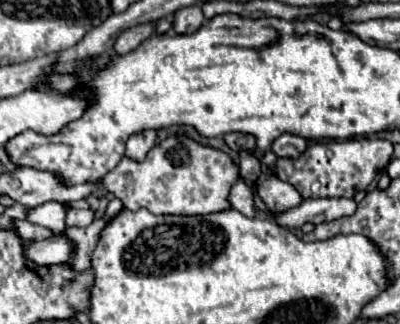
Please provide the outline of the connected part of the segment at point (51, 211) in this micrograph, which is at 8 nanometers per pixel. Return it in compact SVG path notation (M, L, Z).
M47 202L47 204L39 206L39 208L33 208L29 212L29 218L27 220L33 222L33 224L39 224L43 228L49 228L55 236L63 236L71 244L71 258L75 258L77 244L73 240L69 240L67 234L65 234L65 210L67 210L65 204Z

